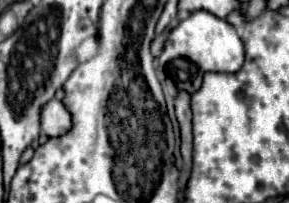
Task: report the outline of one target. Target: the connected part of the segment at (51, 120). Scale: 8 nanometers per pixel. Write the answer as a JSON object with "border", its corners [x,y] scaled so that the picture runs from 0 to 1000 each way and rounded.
{"border":[[[170,493],[142,532],[142,650],[176,670],[211,670],[246,631],[246,562],[218,532],[204,493]]]}

